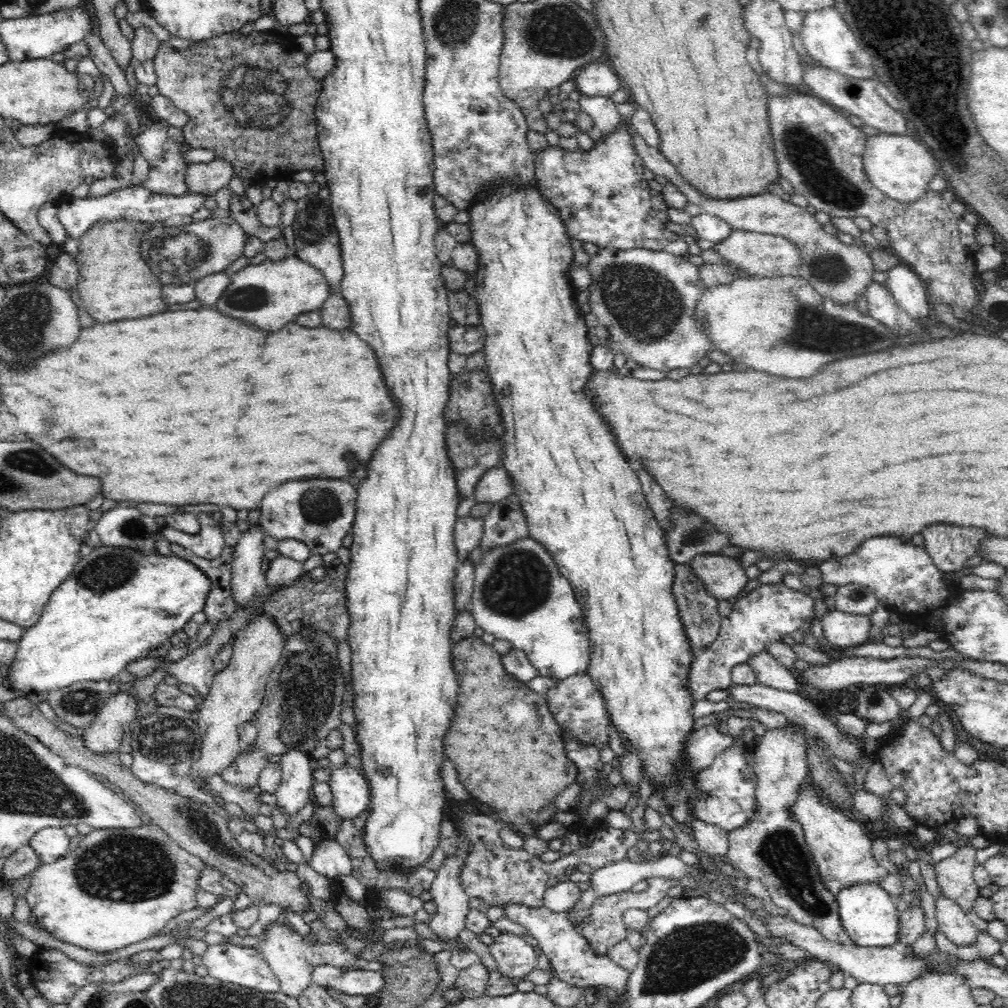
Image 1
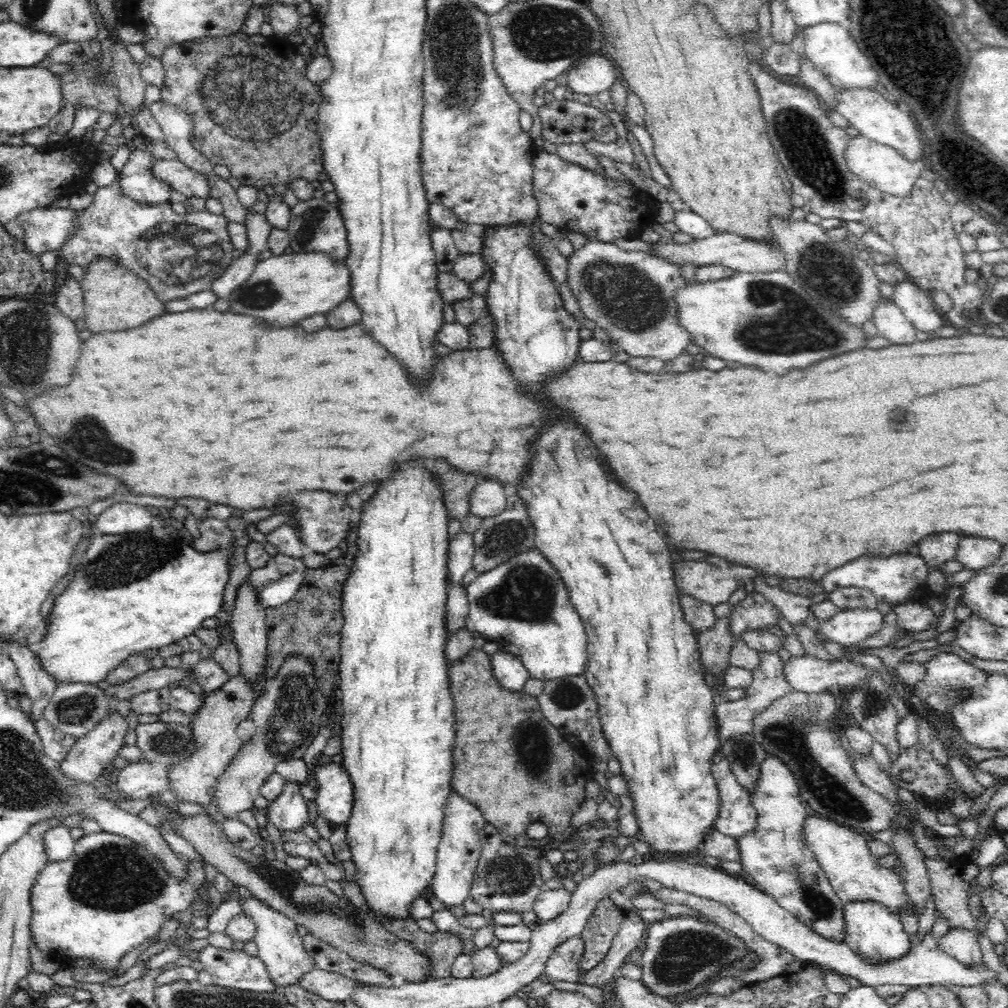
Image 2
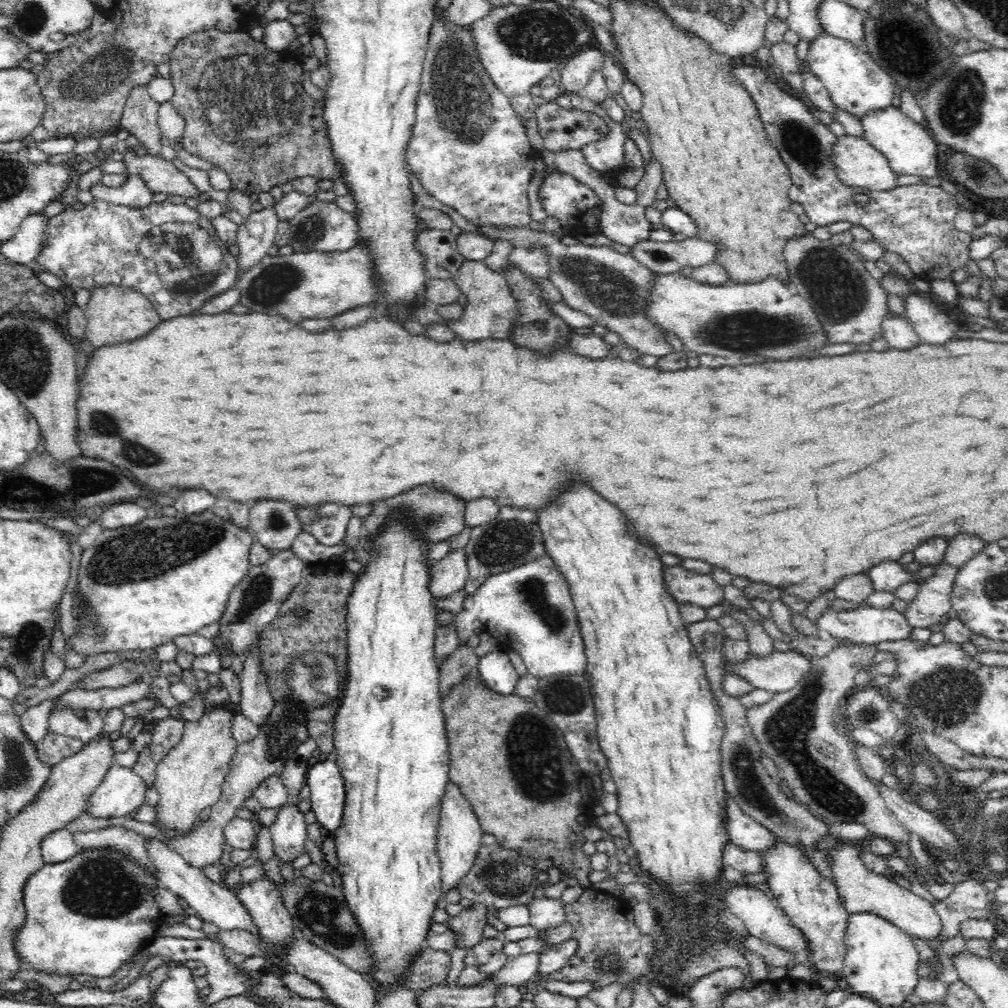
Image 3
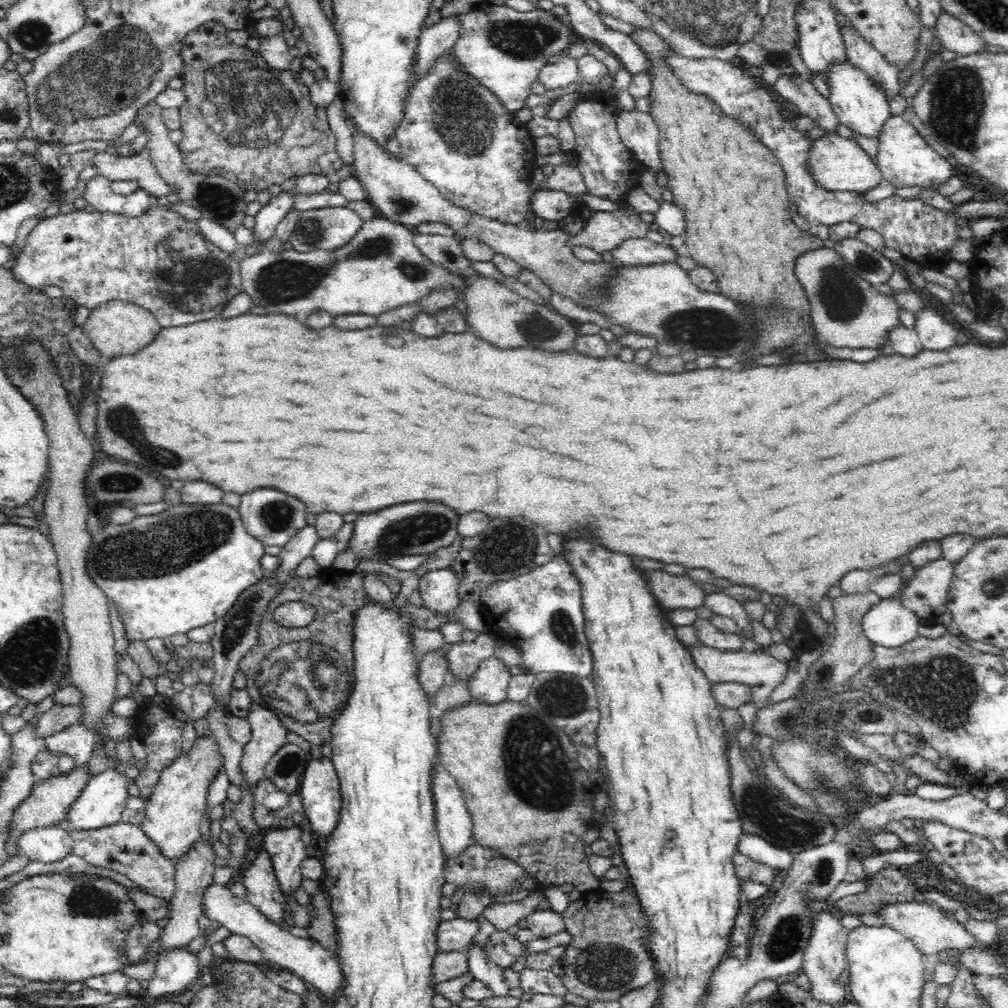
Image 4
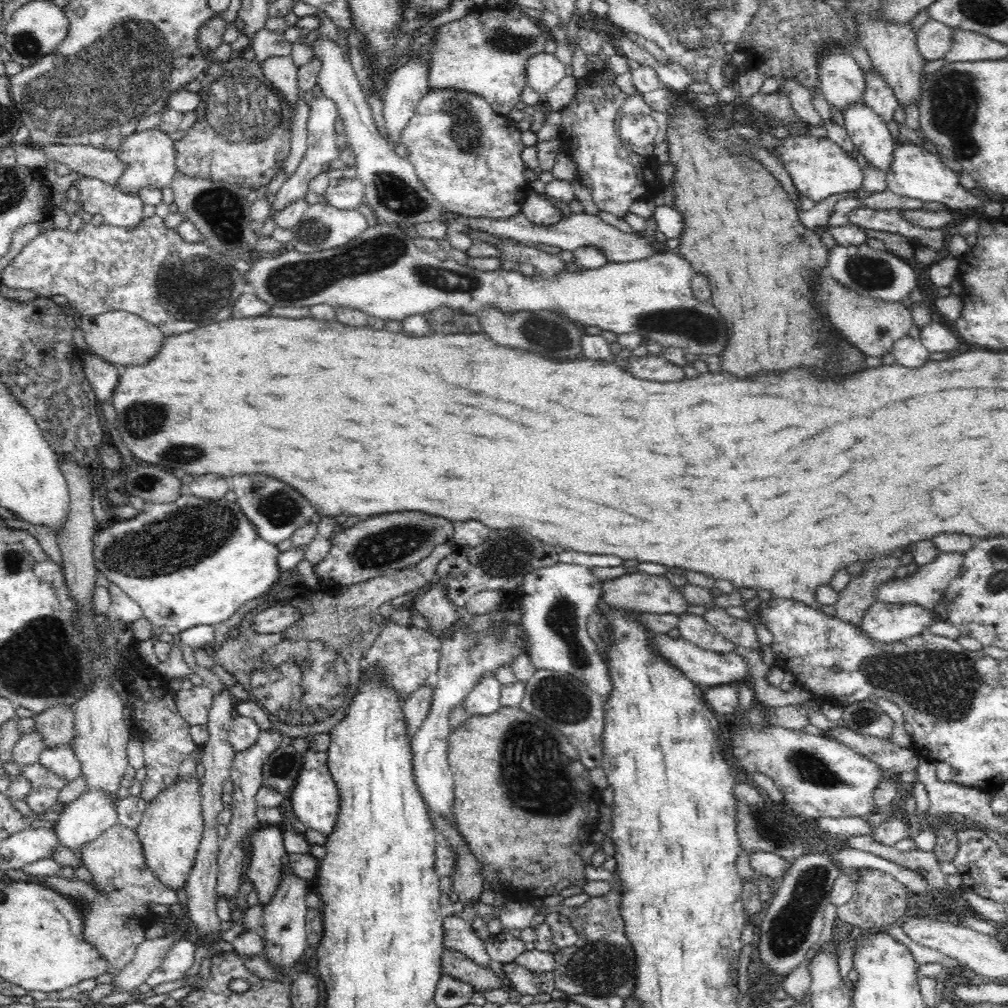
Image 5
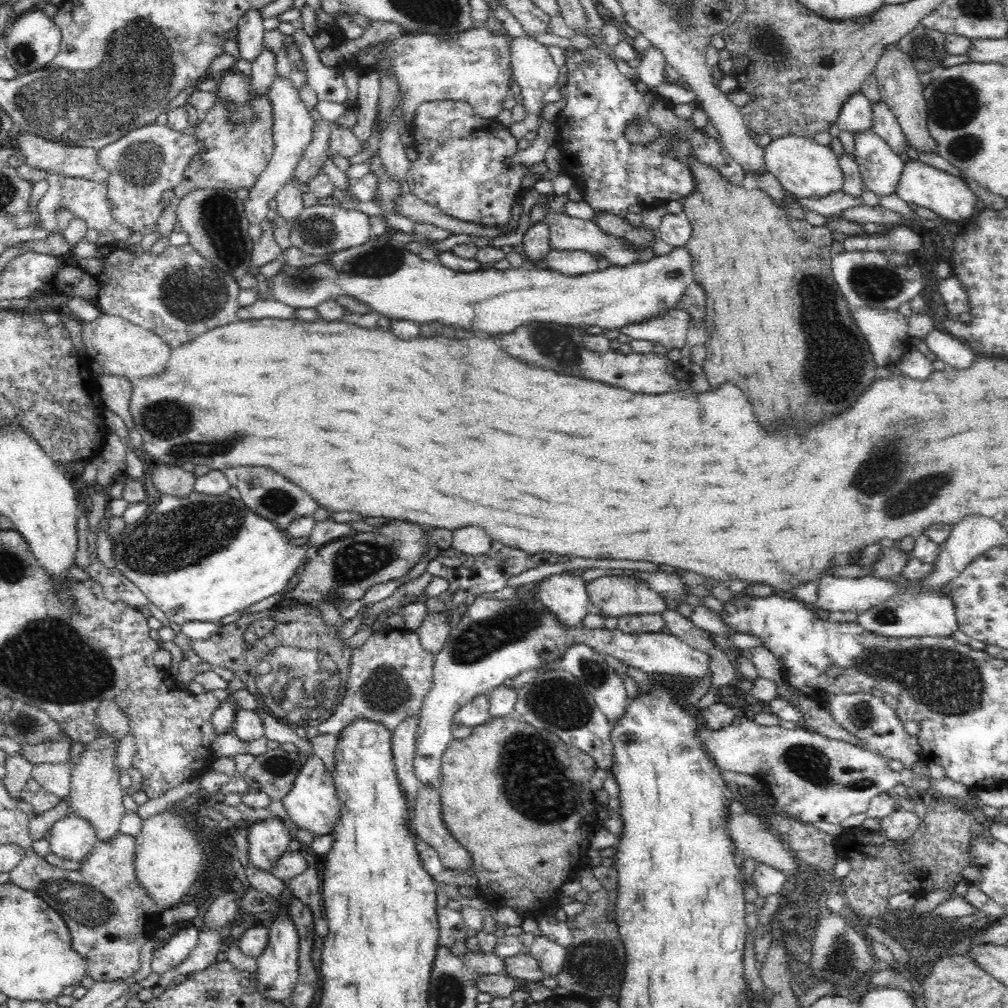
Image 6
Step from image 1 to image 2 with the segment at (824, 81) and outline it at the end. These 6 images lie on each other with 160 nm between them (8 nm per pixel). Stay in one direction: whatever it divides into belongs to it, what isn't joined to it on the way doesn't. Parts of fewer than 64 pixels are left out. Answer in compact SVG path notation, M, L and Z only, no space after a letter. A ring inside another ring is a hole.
M852 87L851 89L835 88L835 91L838 92L836 112L846 117L851 126L858 129L862 136L896 149L904 159L910 161L925 159L926 148L921 141L920 131L914 124L914 118L910 113L900 110L882 89Z

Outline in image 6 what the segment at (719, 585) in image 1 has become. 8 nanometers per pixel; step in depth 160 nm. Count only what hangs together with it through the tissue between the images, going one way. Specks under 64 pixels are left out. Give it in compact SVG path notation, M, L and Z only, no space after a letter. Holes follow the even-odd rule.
M634 575L602 576L588 582L586 589L588 589L588 597L590 597L592 605L598 607L599 613L603 617L613 616L614 618L620 618L630 614L661 615L662 612L669 609L668 605L666 605L666 599L662 595L654 591L652 587L648 587L648 583L636 579Z

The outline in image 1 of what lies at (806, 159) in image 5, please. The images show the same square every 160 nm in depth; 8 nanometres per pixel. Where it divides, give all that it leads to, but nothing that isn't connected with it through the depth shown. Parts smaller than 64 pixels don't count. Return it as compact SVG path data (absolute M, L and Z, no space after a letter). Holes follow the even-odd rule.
M878 133L868 136L862 152L864 173L875 188L882 190L890 199L901 203L920 200L929 192L930 180L939 174L939 164L932 151L912 134L894 135Z

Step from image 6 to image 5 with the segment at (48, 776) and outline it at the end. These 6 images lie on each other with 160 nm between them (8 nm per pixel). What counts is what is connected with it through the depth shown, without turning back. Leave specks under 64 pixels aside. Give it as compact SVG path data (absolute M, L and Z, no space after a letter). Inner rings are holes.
M66 743L55 749L44 748L38 761L60 777L64 777L68 783L80 776L80 760L71 744Z

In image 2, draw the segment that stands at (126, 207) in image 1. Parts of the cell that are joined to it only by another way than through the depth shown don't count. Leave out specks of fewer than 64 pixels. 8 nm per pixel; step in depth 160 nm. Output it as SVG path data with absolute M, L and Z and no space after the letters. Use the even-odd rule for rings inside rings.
M69 207L35 208L30 212L22 212L16 221L26 233L22 238L26 249L40 256L48 250L59 251L64 240L72 236L76 211Z

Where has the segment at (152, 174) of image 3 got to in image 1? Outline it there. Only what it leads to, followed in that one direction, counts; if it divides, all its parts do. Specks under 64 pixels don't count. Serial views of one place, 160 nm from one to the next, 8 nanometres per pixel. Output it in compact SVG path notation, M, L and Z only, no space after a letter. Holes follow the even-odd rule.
M213 159L208 163L191 163L186 168L188 194L214 196L228 185L234 176L234 167L226 159Z

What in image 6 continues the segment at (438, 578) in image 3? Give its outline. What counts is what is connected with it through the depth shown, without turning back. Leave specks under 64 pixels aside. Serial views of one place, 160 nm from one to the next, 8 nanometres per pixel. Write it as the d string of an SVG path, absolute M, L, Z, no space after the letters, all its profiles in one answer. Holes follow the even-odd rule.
M446 611L429 612L423 618L416 632L420 635L420 643L424 650L436 656L446 644L450 634L450 616Z

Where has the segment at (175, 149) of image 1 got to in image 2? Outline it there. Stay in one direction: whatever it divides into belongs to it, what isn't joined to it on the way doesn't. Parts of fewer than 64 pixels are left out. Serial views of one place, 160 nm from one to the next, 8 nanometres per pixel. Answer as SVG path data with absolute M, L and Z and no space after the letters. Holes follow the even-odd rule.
M134 145L128 162L120 174L120 188L125 196L143 205L156 205L170 202L173 188L152 175L152 164L157 160L152 153L147 153L140 146Z

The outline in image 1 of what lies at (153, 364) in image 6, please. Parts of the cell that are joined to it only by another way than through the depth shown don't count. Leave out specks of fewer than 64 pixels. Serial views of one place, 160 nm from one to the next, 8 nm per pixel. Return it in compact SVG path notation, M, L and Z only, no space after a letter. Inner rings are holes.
M126 219L97 222L79 236L75 256L79 268L78 298L96 323L142 318L167 310L167 304L161 297L162 283L142 258L138 245L148 232L148 226L150 223Z

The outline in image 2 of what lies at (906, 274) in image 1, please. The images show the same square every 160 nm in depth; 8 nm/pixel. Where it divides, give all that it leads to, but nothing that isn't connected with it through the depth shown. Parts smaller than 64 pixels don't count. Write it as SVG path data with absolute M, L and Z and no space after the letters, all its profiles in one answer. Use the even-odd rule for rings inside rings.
M908 278L893 287L893 302L902 309L904 316L916 330L930 334L944 326L944 320L940 317L940 312L936 312L937 307L929 292L918 288Z

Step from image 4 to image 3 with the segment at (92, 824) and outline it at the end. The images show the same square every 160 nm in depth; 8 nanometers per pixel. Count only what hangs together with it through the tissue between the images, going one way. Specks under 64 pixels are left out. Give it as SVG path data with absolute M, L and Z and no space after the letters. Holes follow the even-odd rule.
M113 763L104 780L86 800L84 811L94 818L111 821L144 805L148 785L131 768Z

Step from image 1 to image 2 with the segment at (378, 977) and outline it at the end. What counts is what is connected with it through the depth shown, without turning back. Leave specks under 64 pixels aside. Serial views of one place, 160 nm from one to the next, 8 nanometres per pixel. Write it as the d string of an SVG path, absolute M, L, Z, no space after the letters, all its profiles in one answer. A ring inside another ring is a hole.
M314 968L302 976L298 985L326 1000L343 1003L362 983L337 972Z

